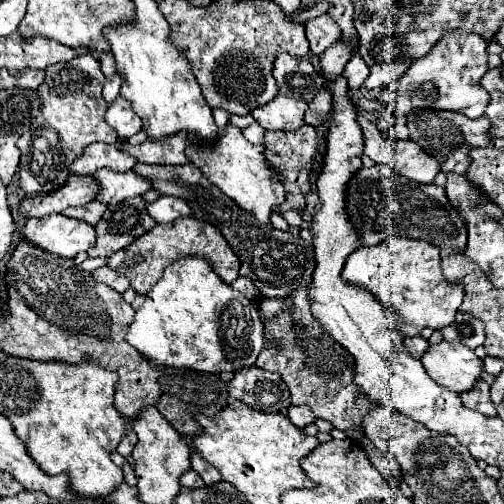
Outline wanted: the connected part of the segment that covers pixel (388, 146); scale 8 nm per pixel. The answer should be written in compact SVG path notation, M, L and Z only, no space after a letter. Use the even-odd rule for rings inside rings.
M359 114L359 124L365 136L365 154L375 162L375 164L393 164L395 158L395 148L393 144L385 138L385 134L371 124L363 114Z

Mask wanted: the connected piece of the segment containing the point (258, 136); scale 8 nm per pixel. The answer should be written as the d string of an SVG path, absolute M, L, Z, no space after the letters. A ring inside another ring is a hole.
M254 123L242 130L244 137L252 144L263 144L265 130L257 123Z

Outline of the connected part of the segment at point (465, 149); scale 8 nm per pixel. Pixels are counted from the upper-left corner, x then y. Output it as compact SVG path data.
M411 108L407 118L409 140L417 142L429 156L433 156L443 172L465 174L469 168L469 150L489 144L489 120L485 116L471 120L463 114L449 110L433 110L433 108Z

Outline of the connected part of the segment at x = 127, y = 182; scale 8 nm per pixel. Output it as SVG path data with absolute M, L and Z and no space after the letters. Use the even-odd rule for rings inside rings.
M109 168L97 170L95 178L101 182L101 194L97 200L105 204L117 204L131 196L141 196L147 190L151 190L149 178L143 178L141 174L129 170L129 172L115 172Z

